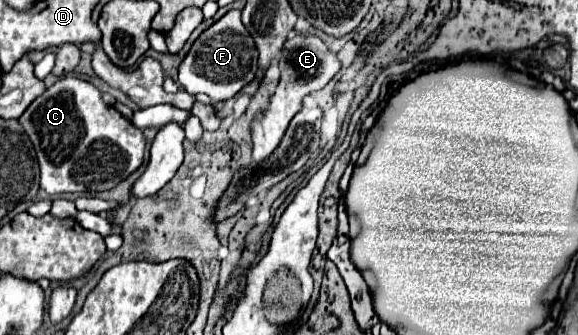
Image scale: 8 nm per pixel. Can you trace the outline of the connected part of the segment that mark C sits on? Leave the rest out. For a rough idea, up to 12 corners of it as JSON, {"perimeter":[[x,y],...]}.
{"perimeter":[[60,77],[18,121],[48,195],[108,191],[142,131]]}

